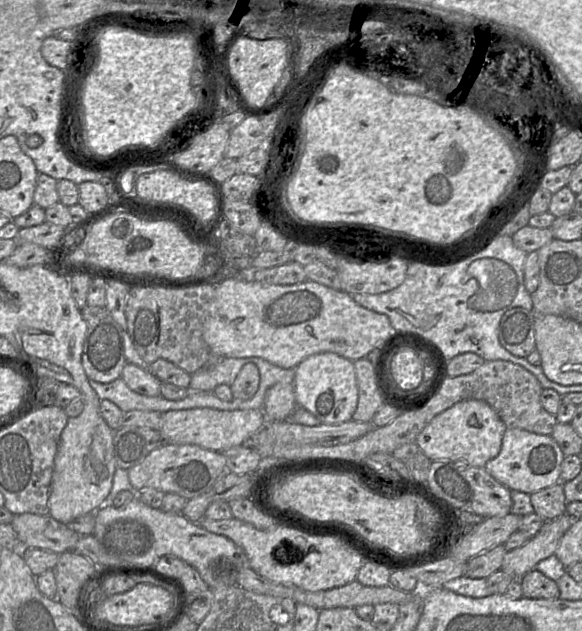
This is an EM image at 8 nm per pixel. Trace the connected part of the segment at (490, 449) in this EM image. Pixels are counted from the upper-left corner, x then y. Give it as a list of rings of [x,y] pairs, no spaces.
[[[466,399],[436,415],[418,434],[416,444],[433,461],[452,461],[484,467],[496,457],[507,427],[496,411],[485,401]]]

